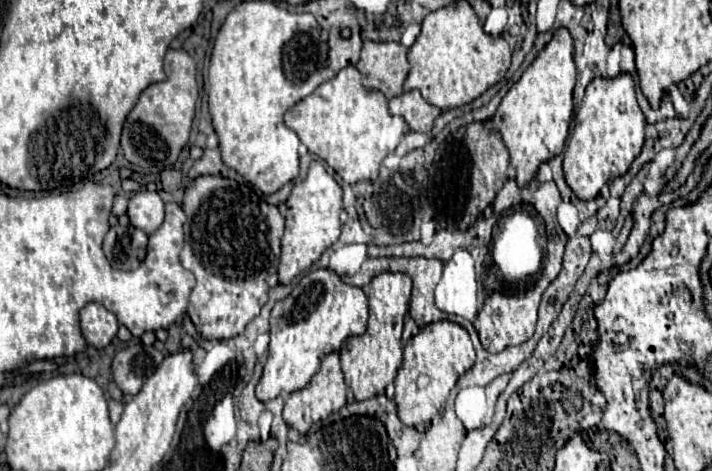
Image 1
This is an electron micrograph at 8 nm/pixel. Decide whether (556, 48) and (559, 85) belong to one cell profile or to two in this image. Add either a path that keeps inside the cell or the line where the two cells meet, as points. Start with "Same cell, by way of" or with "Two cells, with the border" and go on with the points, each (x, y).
Same cell, by way of (551, 53), (560, 86)

